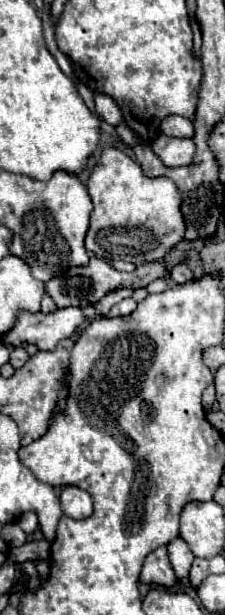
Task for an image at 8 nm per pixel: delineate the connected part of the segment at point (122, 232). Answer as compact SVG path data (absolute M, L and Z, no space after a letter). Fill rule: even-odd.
M105 149L89 175L87 191L93 201L91 225L85 249L107 261L127 261L143 265L161 261L165 253L183 239L185 223L181 217L181 197L175 183L167 177L149 179L141 167L119 149Z

